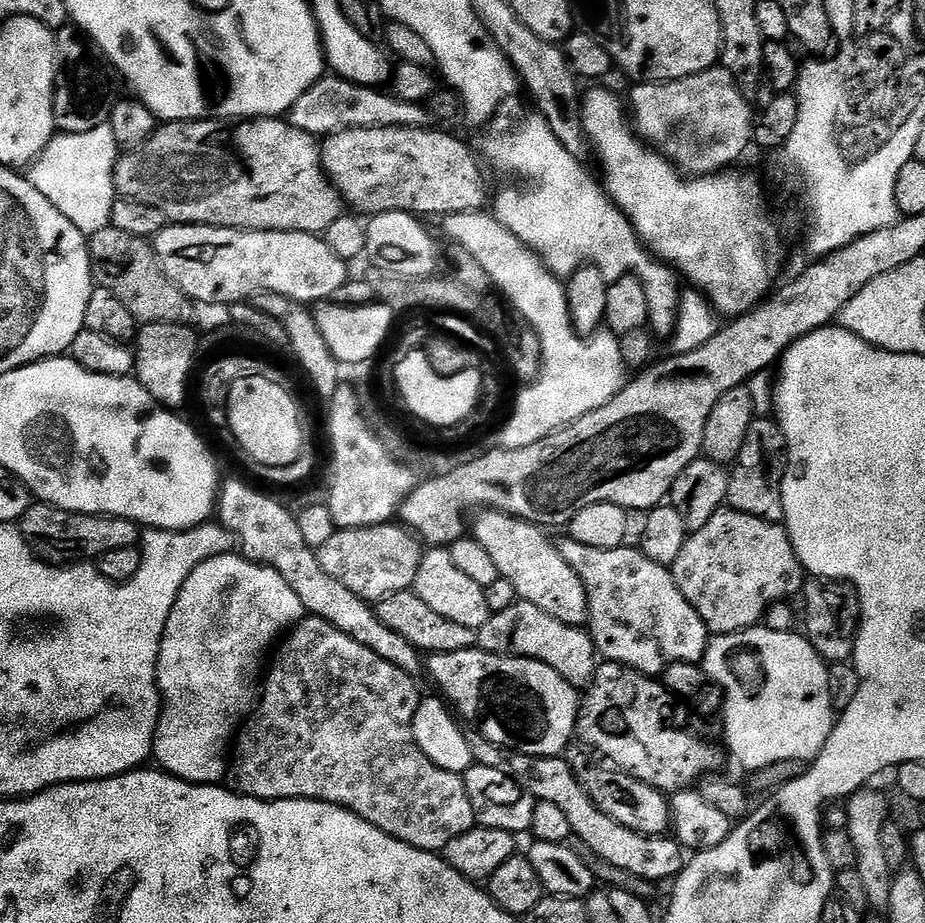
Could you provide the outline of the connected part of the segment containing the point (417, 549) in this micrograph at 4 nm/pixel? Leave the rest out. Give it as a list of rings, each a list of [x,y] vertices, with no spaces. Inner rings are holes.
[[[389,522],[371,525],[369,528],[339,529],[333,533],[333,536],[324,545],[319,545],[320,565],[330,574],[330,578],[338,578],[338,582],[342,582],[346,590],[354,590],[354,594],[358,594],[363,600],[379,602],[390,594],[398,594],[411,589],[424,558],[425,549],[421,541],[409,529],[399,523]]]

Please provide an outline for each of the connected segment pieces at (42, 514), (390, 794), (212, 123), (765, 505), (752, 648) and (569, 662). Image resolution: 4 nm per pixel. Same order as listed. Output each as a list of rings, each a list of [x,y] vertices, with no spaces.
[[[33,502],[26,510],[26,514],[18,521],[20,533],[24,536],[32,551],[41,560],[57,566],[76,566],[81,562],[94,562],[106,550],[122,550],[125,546],[137,547],[142,540],[141,525],[135,524],[121,516],[87,516],[81,512],[67,512],[61,508],[55,508],[53,504]]]
[[[305,615],[304,619],[283,637],[275,652],[276,661],[263,677],[258,703],[234,740],[227,779],[232,780],[231,787],[235,791],[242,796],[253,796],[259,800],[321,800],[327,804],[336,804],[339,808],[349,808],[366,822],[378,826],[378,830],[418,850],[437,854],[443,853],[444,847],[454,842],[458,834],[466,834],[466,830],[477,827],[474,806],[470,806],[470,794],[466,794],[463,775],[459,772],[442,770],[442,766],[434,766],[434,762],[430,762],[430,758],[426,758],[426,754],[422,754],[422,750],[416,745],[414,716],[422,699],[420,688],[416,685],[417,677],[406,674],[406,670],[398,670],[398,666],[386,662],[386,658],[378,658],[374,650],[366,650],[362,642],[354,642],[350,634],[342,634],[342,630],[338,630],[330,622],[317,616]]]
[[[248,118],[243,122],[237,123],[235,126],[229,126],[222,120],[174,120],[171,122],[164,122],[157,127],[155,134],[152,135],[148,141],[143,144],[141,148],[134,148],[125,151],[123,155],[116,161],[116,191],[123,199],[137,200],[138,202],[146,202],[146,206],[154,206],[158,210],[162,210],[162,214],[166,214],[166,218],[169,222],[174,224],[205,224],[211,228],[241,228],[243,232],[311,232],[313,234],[327,233],[328,227],[340,217],[345,211],[346,205],[340,198],[339,192],[337,192],[332,181],[328,178],[328,173],[324,170],[324,161],[322,159],[322,148],[318,143],[317,137],[311,136],[308,132],[303,132],[294,127],[293,124],[289,124],[287,119],[284,118]]]
[[[757,418],[750,422],[750,431],[746,434],[746,443],[738,454],[736,463],[731,465],[728,477],[728,499],[727,507],[734,510],[742,510],[742,514],[754,514],[754,518],[769,520],[775,524],[781,523],[784,518],[784,507],[782,506],[782,482],[788,469],[788,443],[784,432],[780,429],[775,419],[763,420]]]
[[[764,627],[747,628],[725,636],[713,635],[702,661],[709,681],[722,693],[724,736],[728,739],[727,747],[730,749],[731,759],[733,756],[742,767],[748,768],[749,773],[786,759],[802,759],[807,762],[815,760],[822,746],[826,746],[834,723],[828,681],[829,665],[814,650],[807,635],[799,631],[783,632],[780,628]]]
[[[519,598],[514,606],[493,612],[486,626],[476,629],[476,647],[499,656],[521,656],[546,662],[550,670],[558,670],[558,674],[562,674],[562,678],[577,690],[587,689],[598,667],[598,653],[591,631],[558,622],[558,618],[546,614],[546,610],[538,610],[534,602]]]

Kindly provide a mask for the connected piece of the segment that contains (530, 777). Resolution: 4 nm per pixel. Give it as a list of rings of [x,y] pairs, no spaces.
[[[475,726],[469,727],[466,735],[475,763],[502,770],[507,776],[514,777],[537,800],[554,802],[554,806],[566,813],[572,834],[582,838],[582,842],[586,842],[586,846],[590,846],[594,854],[606,858],[606,862],[619,866],[621,870],[630,870],[630,874],[638,874],[638,878],[646,878],[649,882],[668,879],[671,881],[684,869],[686,852],[679,840],[667,835],[638,834],[622,826],[622,822],[614,822],[610,814],[602,814],[602,810],[594,806],[584,787],[576,781],[567,759],[559,756],[524,756],[520,752],[510,752],[507,748],[499,748],[497,744],[490,742]]]

